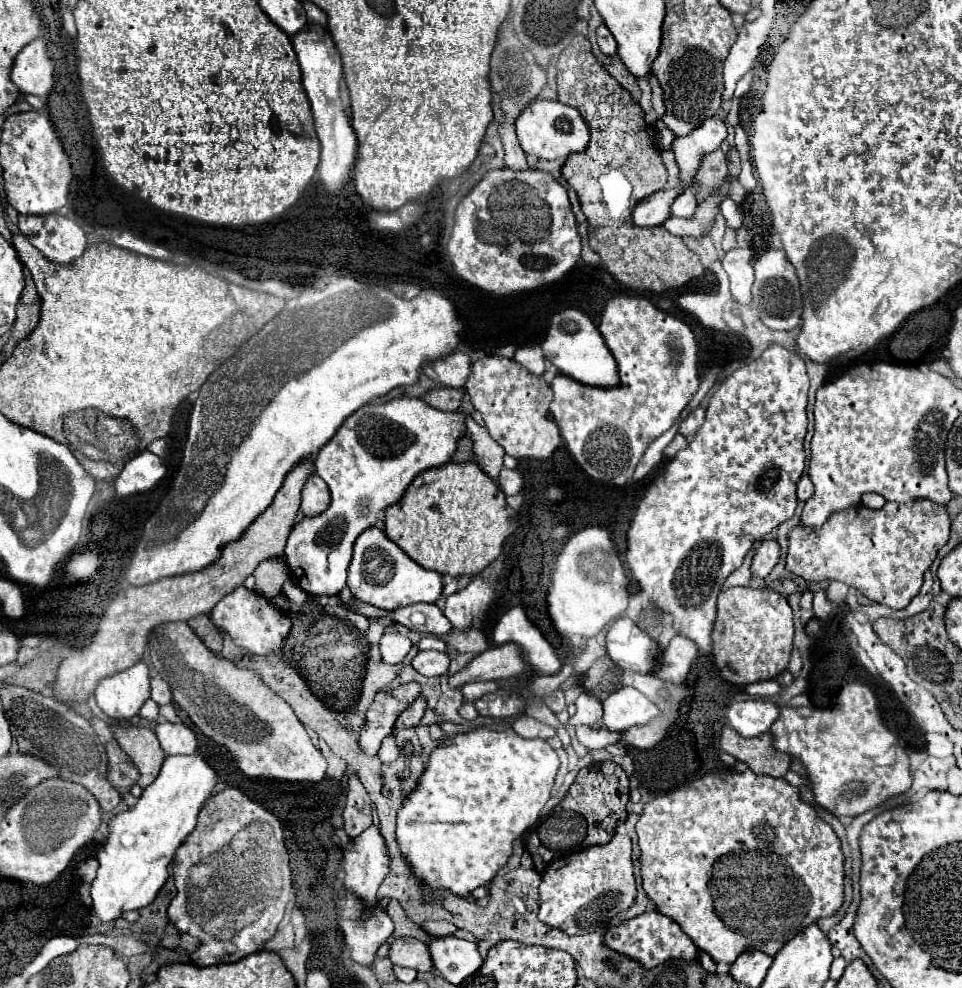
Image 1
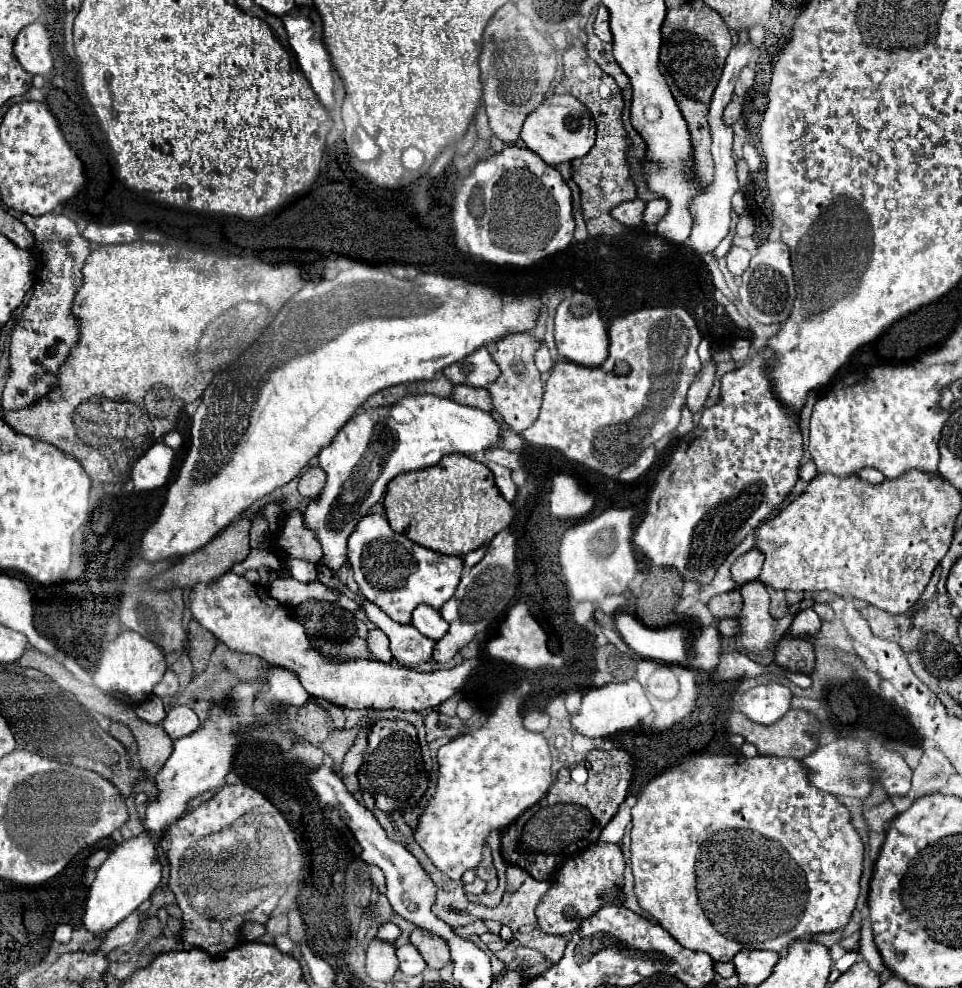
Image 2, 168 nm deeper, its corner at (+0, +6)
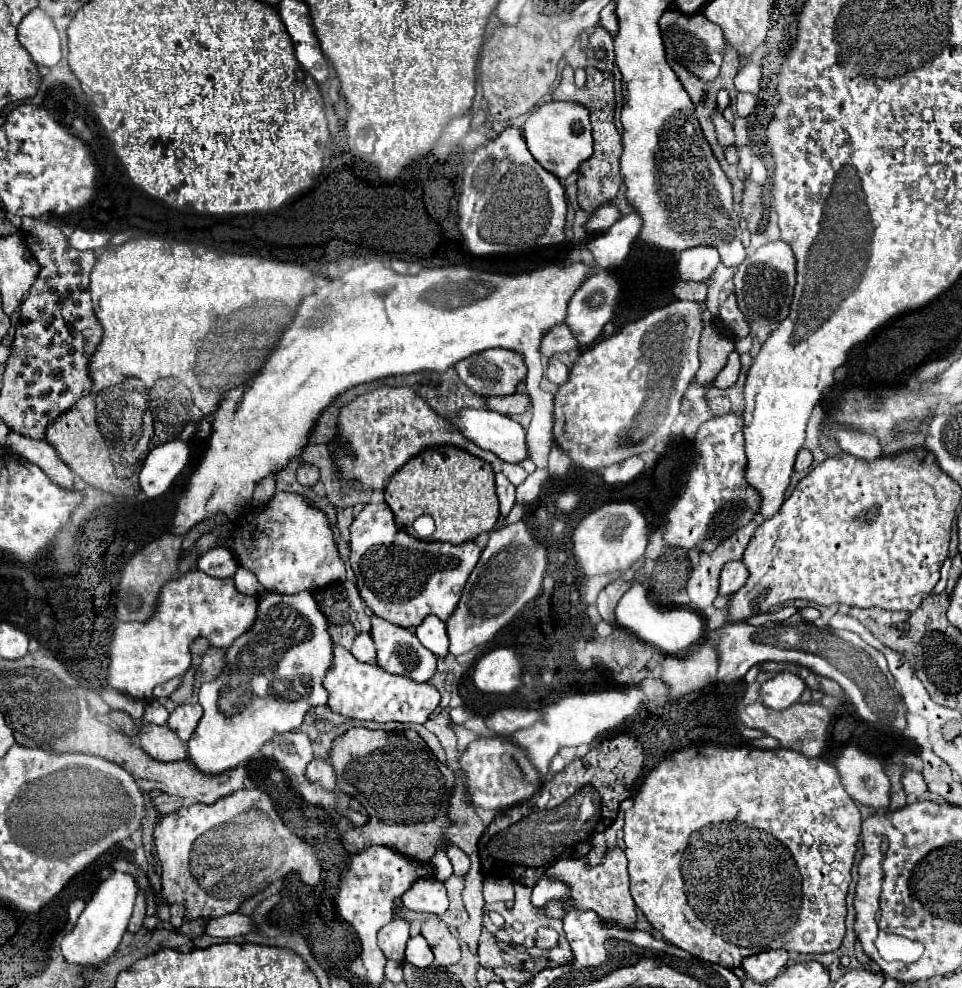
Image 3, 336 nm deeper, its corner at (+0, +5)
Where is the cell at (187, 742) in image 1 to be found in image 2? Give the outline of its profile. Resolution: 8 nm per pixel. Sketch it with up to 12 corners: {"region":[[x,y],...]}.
{"region":[[190,707],[168,711],[162,727],[176,741],[194,733],[200,719]]}

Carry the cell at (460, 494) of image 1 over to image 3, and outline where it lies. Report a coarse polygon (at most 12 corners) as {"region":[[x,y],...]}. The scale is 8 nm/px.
{"region":[[428,448],[388,482],[396,526],[430,514],[432,542],[470,542],[498,518],[494,470]]}

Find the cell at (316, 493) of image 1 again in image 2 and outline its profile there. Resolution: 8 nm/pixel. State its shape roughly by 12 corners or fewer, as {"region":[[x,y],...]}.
{"region":[[318,465],[300,477],[298,491],[316,499],[326,485],[326,473]]}

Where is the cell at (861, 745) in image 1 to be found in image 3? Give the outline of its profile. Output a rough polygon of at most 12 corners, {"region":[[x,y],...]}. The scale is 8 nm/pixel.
{"region":[[910,768],[902,772],[902,786],[906,794],[922,798],[926,782],[920,772]]}

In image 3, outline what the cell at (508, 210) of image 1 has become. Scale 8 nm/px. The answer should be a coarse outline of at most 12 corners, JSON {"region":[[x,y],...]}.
{"region":[[506,128],[474,152],[458,216],[476,256],[566,240],[564,186]]}

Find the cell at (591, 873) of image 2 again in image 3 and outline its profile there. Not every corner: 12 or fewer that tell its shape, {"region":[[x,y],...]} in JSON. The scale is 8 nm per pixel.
{"region":[[552,928],[536,932],[538,948],[554,948],[558,934]]}

